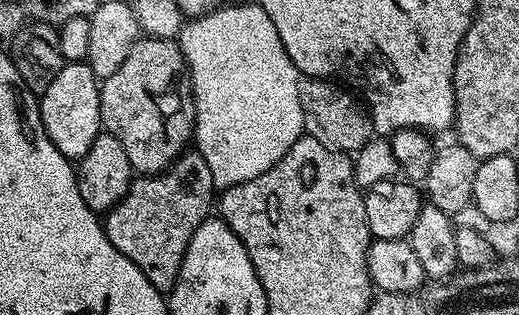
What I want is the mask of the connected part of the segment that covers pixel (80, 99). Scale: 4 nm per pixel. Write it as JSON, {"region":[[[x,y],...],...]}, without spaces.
{"region":[[[69,61],[54,75],[54,83],[39,94],[40,118],[46,127],[46,135],[62,151],[69,161],[79,162],[90,151],[90,143],[102,131],[100,124],[100,85],[94,71],[82,61]]]}

